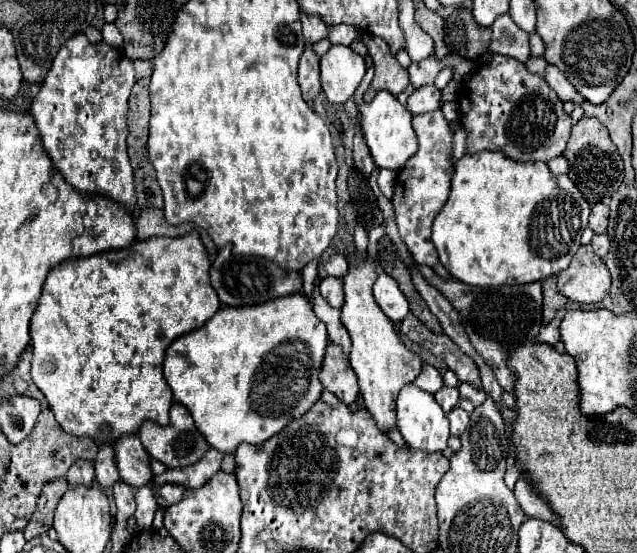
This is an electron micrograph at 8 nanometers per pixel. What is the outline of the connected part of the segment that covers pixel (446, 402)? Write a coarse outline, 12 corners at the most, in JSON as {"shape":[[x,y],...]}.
{"shape":[[440,389],[434,397],[446,413],[458,405],[458,389]]}

